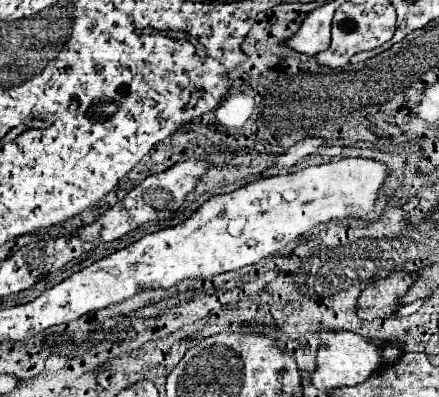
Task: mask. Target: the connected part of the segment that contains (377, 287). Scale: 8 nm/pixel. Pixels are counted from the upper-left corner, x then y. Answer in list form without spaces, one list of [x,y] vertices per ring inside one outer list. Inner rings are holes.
[[[397,271],[385,279],[371,283],[357,299],[357,315],[361,319],[393,317],[411,285],[413,275]]]

